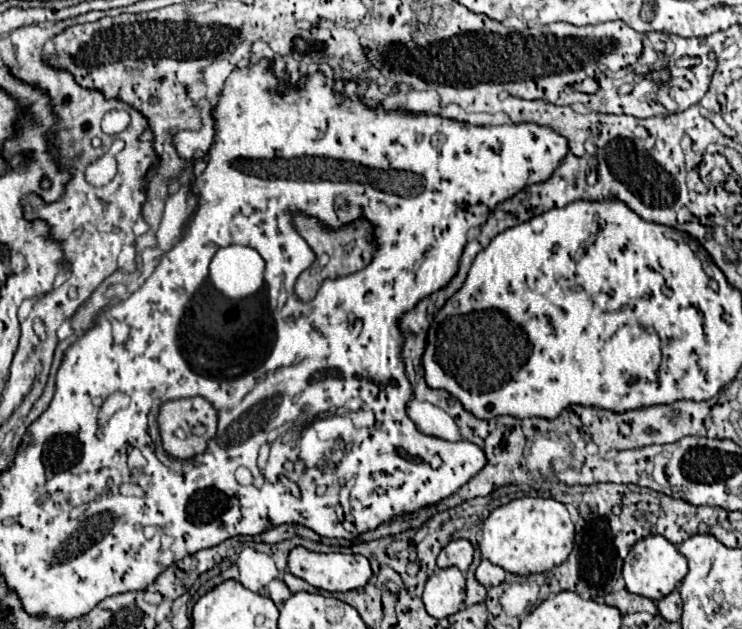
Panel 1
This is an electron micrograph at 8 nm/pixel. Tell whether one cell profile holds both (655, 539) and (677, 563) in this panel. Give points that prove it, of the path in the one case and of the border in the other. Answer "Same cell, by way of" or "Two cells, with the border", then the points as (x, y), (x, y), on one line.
Same cell, by way of (667, 551)

